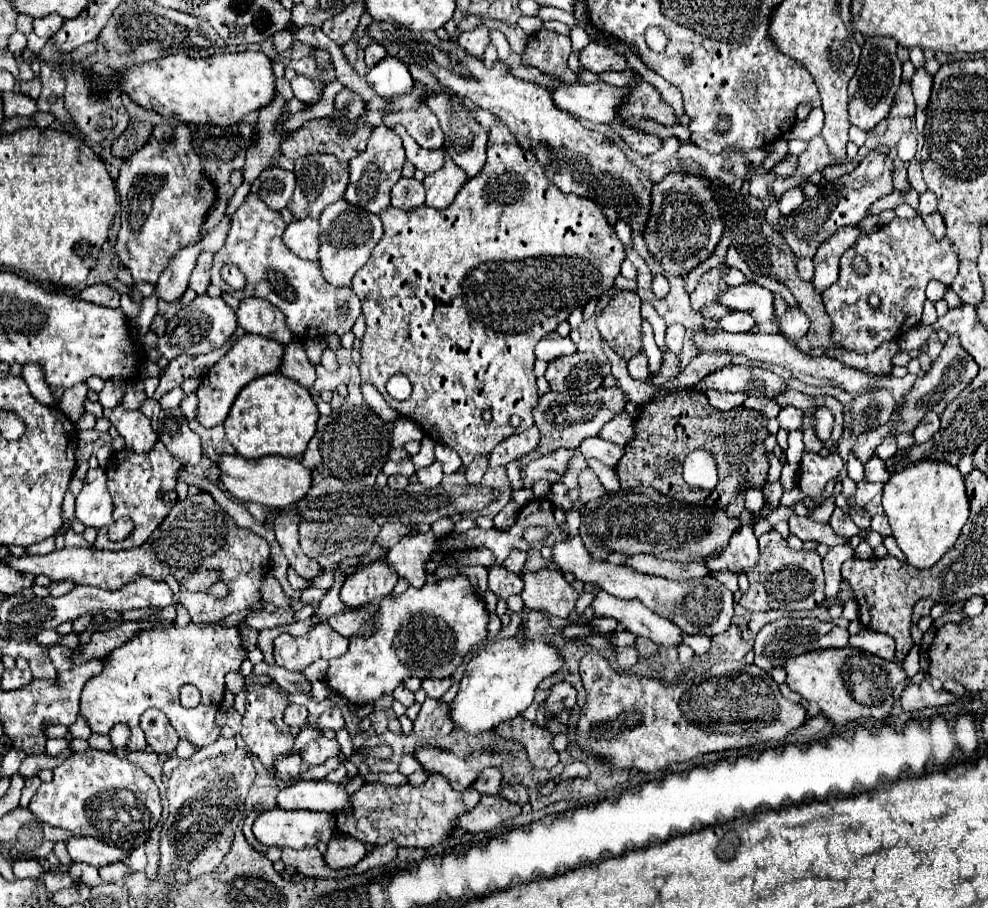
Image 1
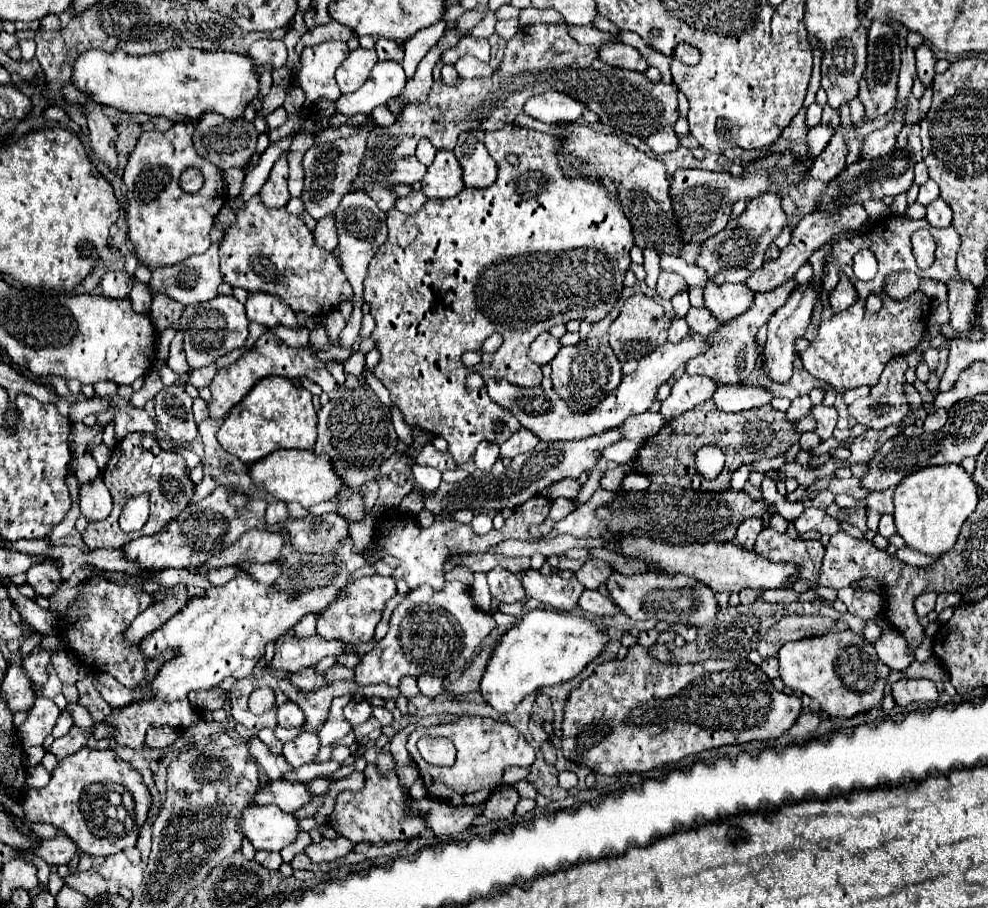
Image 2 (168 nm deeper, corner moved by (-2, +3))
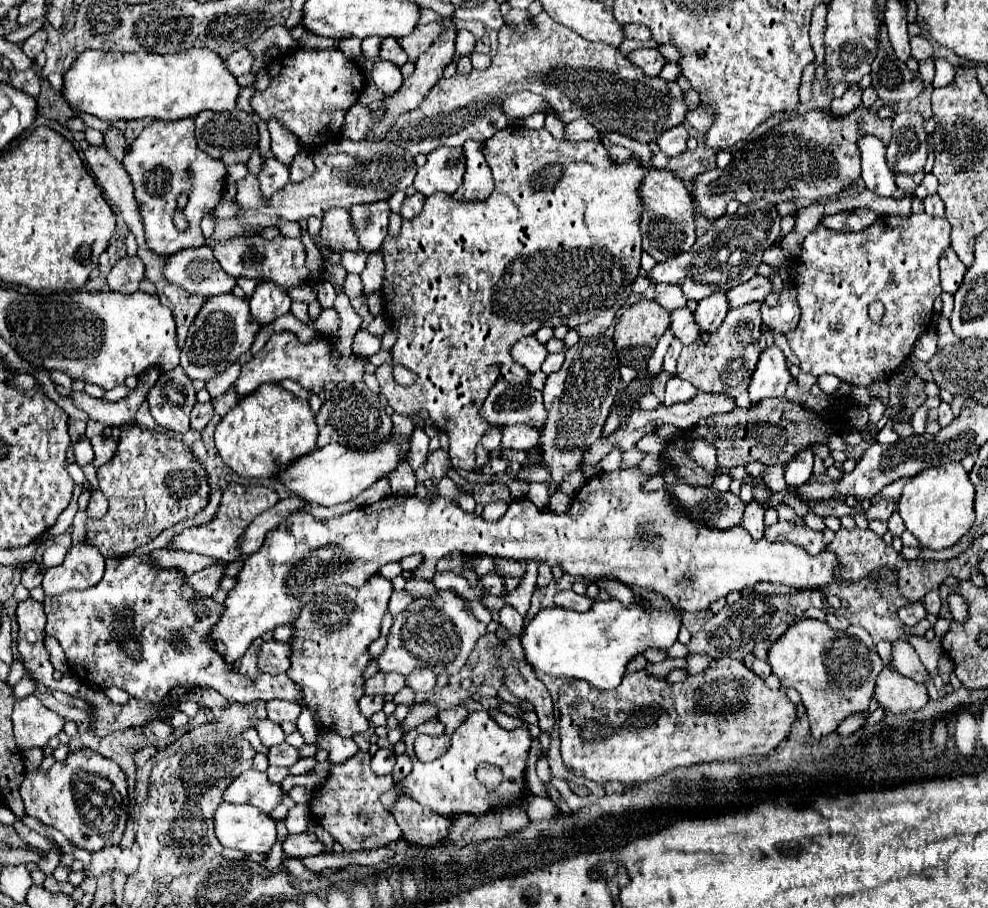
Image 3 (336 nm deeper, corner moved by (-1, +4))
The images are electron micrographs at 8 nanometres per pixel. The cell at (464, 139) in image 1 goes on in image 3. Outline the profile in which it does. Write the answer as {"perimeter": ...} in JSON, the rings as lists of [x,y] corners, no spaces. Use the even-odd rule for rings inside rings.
{"perimeter":[[[466,140],[464,156],[466,156],[466,174],[464,174],[462,188],[458,188],[454,198],[456,200],[484,200],[494,190],[494,178],[482,154],[482,144],[478,144],[476,140]]]}

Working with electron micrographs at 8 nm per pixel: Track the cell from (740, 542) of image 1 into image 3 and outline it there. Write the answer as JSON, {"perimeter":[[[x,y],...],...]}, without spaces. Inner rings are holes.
{"perimeter":[[[752,500],[750,504],[746,504],[744,510],[744,518],[742,518],[742,528],[750,532],[752,540],[760,540],[764,536],[764,506],[758,504],[756,500]]]}

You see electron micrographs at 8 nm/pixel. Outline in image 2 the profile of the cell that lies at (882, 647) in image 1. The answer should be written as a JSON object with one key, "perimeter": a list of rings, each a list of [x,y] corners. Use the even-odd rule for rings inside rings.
{"perimeter":[[[899,631],[883,633],[881,639],[875,643],[875,651],[879,659],[895,671],[905,671],[915,661],[913,649],[907,645],[905,637]]]}

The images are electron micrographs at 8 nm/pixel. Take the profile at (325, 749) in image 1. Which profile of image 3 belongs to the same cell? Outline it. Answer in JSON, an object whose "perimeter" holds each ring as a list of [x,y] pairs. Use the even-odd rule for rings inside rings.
{"perimeter":[[[286,742],[270,748],[270,752],[268,752],[268,762],[270,762],[272,766],[286,766],[286,768],[290,768],[290,766],[294,766],[298,760],[300,760],[298,748],[288,746]]]}

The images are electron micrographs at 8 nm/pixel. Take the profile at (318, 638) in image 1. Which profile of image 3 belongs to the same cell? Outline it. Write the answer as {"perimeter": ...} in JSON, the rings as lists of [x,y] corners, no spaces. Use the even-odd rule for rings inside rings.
{"perimeter":[[[278,640],[264,642],[258,654],[258,666],[262,668],[262,672],[270,674],[286,672],[290,668],[290,654],[292,654],[290,642],[278,642]]]}

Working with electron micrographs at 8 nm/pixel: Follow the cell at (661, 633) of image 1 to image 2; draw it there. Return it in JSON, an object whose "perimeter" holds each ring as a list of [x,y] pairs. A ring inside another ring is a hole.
{"perimeter":[[[585,589],[579,597],[579,607],[591,617],[613,617],[617,613],[617,607],[609,597],[603,597],[599,591],[589,589]]]}

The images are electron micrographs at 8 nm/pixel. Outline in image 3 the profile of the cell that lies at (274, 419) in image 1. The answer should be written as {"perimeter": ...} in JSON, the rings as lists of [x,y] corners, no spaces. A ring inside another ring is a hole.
{"perimeter":[[[262,384],[254,394],[238,404],[218,422],[214,440],[222,460],[240,476],[270,478],[280,474],[294,458],[316,448],[318,428],[306,400],[296,398],[280,384]]]}

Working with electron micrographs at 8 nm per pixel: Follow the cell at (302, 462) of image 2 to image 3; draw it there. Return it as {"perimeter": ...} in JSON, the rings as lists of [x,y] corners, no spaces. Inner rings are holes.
{"perimeter":[[[388,440],[386,444],[380,444],[378,448],[372,448],[372,450],[354,450],[342,444],[340,446],[328,444],[324,448],[318,448],[290,462],[288,468],[280,472],[278,480],[284,484],[284,488],[288,488],[294,496],[302,498],[308,504],[334,506],[356,498],[362,490],[372,486],[378,478],[388,476],[390,470],[396,468],[398,460],[406,456],[408,450],[410,450],[410,444],[396,444],[394,440]]]}

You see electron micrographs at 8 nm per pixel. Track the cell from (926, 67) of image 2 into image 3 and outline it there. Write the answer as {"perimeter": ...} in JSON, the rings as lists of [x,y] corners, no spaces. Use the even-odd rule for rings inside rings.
{"perimeter":[[[916,36],[910,40],[910,46],[912,46],[912,56],[918,60],[918,62],[924,62],[928,58],[932,58],[932,44],[924,38],[924,36]]]}

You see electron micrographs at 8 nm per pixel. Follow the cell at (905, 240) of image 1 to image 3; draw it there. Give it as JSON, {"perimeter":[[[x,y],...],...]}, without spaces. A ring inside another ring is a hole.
{"perimeter":[[[928,214],[878,218],[870,228],[850,234],[826,232],[826,228],[816,226],[816,230],[804,238],[802,250],[796,256],[794,286],[802,314],[796,330],[786,336],[792,352],[800,360],[800,370],[814,376],[834,374],[840,382],[856,386],[870,386],[876,380],[888,380],[894,370],[908,360],[918,336],[930,328],[934,314],[932,304],[942,294],[938,260],[948,248],[950,222]],[[874,300],[880,300],[886,308],[882,322],[872,322],[868,318],[868,304]]]}

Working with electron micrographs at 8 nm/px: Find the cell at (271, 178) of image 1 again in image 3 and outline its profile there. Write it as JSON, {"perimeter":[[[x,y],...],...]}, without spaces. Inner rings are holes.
{"perimeter":[[[272,156],[264,162],[258,180],[264,200],[270,200],[276,192],[284,190],[284,186],[290,182],[290,168]]]}

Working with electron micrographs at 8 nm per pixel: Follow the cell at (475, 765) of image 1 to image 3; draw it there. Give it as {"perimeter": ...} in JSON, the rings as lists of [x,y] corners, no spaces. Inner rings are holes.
{"perimeter":[[[476,710],[470,712],[468,718],[456,728],[456,732],[450,738],[450,748],[446,750],[444,756],[440,756],[434,762],[420,762],[414,756],[414,738],[418,734],[442,734],[444,726],[436,718],[426,720],[418,728],[410,730],[404,734],[404,744],[406,744],[406,754],[412,758],[414,768],[410,776],[406,776],[400,784],[396,784],[382,802],[386,808],[392,808],[394,796],[398,794],[408,794],[420,804],[432,808],[438,814],[444,816],[458,816],[458,814],[482,814],[488,812],[490,808],[502,806],[502,804],[522,804],[522,794],[524,794],[524,770],[526,770],[526,760],[528,760],[528,750],[530,750],[530,736],[526,728],[516,728],[516,730],[504,730],[498,726],[498,722],[486,712],[486,710]],[[480,762],[490,762],[504,772],[504,780],[496,790],[488,790],[474,778],[474,770]]]}

